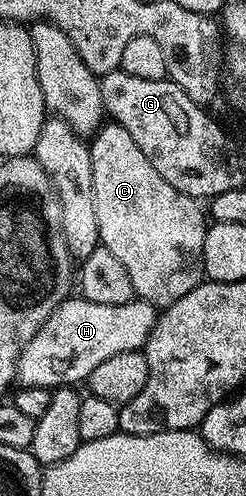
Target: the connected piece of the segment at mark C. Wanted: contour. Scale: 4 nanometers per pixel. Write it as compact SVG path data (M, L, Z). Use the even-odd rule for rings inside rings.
M102 123L93 139L91 179L100 247L119 258L140 299L154 306L174 304L202 283L206 213L194 197L163 179L123 126Z

